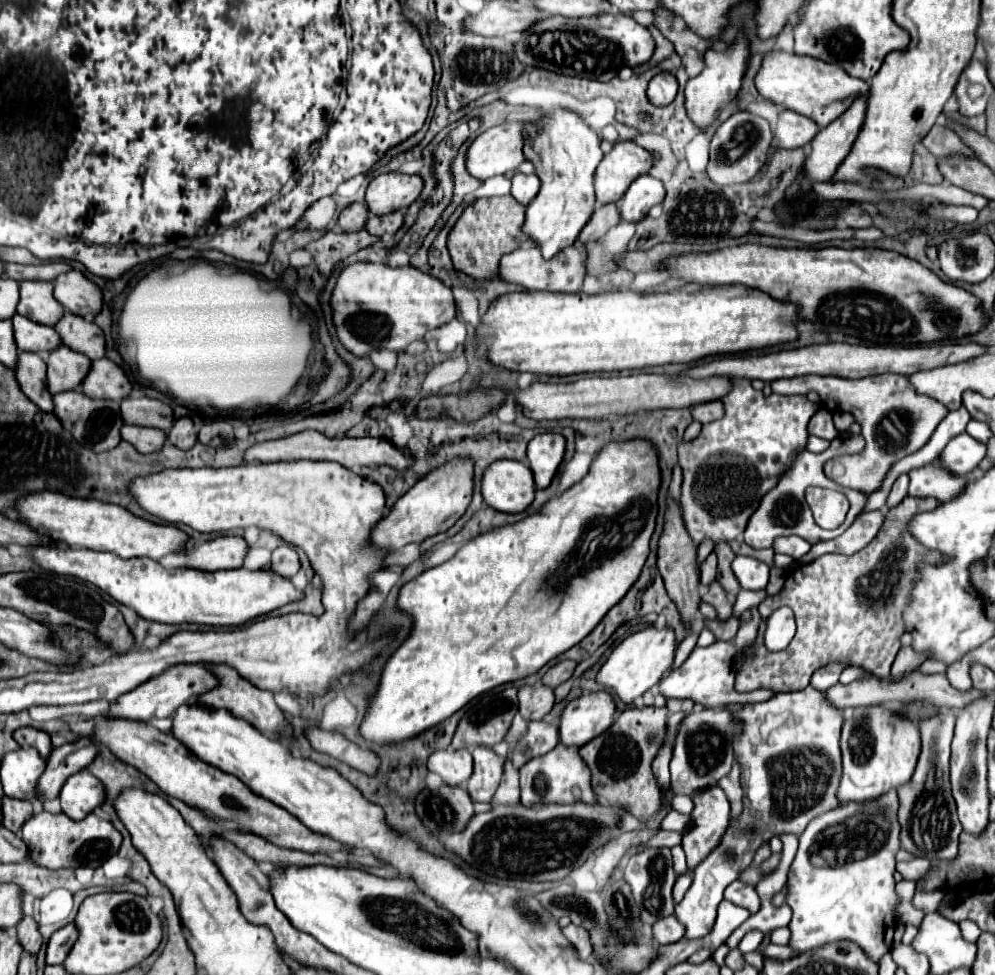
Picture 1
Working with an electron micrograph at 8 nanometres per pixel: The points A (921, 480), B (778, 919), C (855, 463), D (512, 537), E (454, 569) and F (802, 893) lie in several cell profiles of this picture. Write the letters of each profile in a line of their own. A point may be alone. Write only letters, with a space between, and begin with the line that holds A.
A
B
C
D E
F

